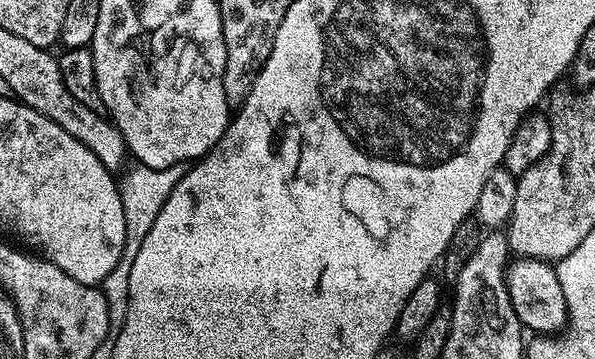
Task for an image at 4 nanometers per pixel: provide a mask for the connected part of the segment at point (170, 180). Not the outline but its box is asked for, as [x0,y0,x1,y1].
[103,163,186,333]

